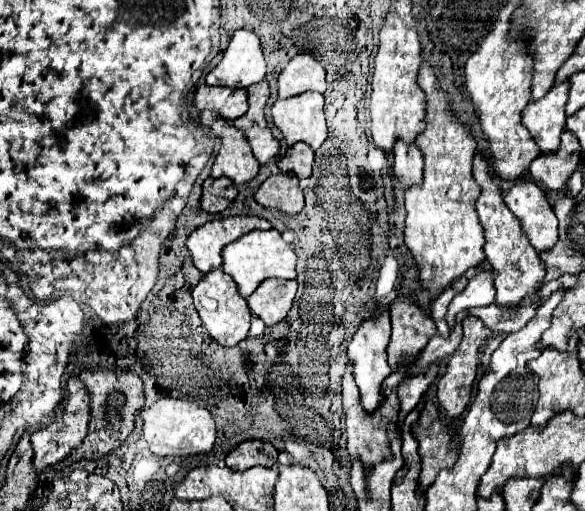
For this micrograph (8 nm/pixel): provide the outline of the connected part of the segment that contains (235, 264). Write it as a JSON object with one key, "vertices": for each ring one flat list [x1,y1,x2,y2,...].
{"vertices":[[276,229,252,231,246,237,240,237,222,249,222,269,236,281,240,295,250,297,256,291,256,287,270,277,296,279,296,253,292,245,284,243]]}

